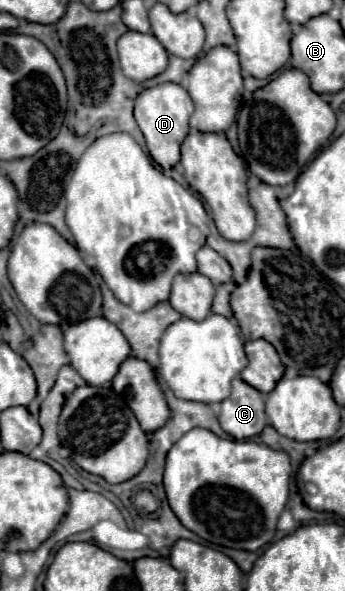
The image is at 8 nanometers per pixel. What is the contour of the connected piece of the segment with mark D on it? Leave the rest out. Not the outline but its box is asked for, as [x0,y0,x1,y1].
[135,82,193,170]

